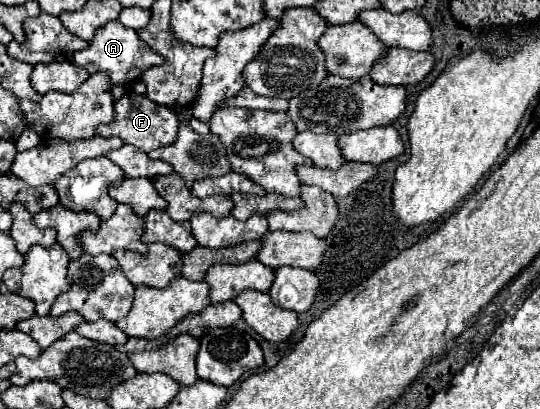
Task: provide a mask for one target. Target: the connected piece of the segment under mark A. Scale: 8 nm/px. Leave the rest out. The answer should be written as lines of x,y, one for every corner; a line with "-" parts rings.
112,20
104,28
96,30
90,46
84,50
78,50
72,56
72,62
76,66
86,68
90,74
98,72
98,70
106,70
114,84
122,84
122,82
132,82
136,78
140,78
142,72
150,66
164,64
164,58
160,54
156,54
154,50
150,50
150,46
138,38
136,30
122,26
118,20

